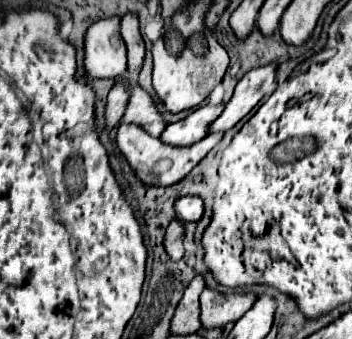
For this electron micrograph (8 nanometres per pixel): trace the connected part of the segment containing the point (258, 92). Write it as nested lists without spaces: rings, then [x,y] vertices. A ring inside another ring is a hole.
[[[266,64],[260,68],[254,68],[248,72],[236,86],[234,96],[226,104],[222,116],[216,118],[216,122],[210,126],[210,132],[226,132],[232,126],[236,126],[236,114],[238,122],[254,110],[266,96],[268,89],[272,89],[276,83],[276,66],[278,64]]]

